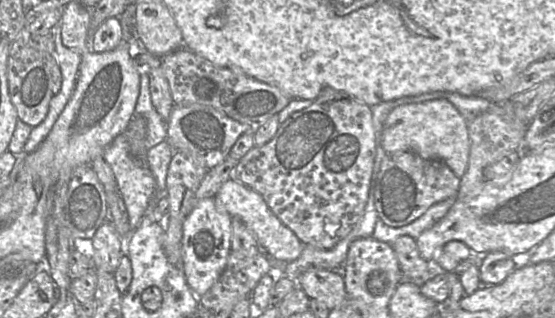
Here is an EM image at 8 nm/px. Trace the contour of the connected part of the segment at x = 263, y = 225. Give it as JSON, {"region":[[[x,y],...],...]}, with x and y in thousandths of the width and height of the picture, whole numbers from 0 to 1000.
{"region":[[[414,563],[400,579],[387,613],[418,686],[431,686],[458,739],[467,777],[486,808],[501,821],[524,824],[539,811],[548,770],[515,708],[488,664],[477,629],[461,601]]]}

